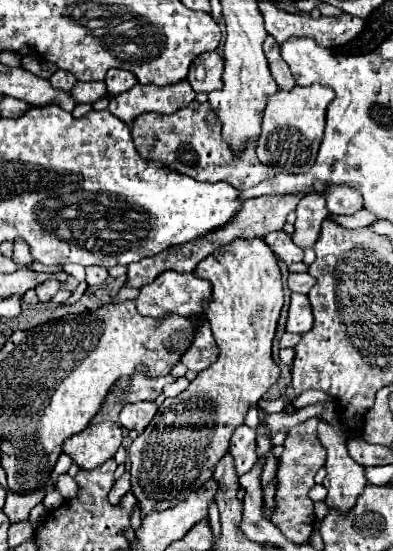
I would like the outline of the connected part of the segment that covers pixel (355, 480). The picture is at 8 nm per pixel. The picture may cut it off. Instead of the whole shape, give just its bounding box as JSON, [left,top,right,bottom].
[320,420,368,514]

